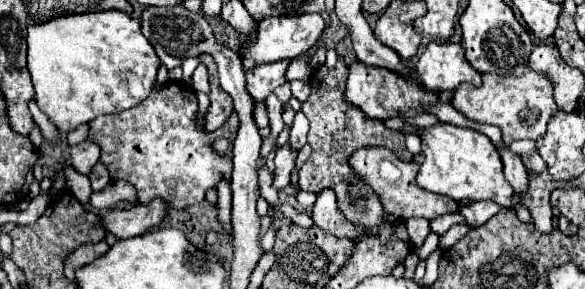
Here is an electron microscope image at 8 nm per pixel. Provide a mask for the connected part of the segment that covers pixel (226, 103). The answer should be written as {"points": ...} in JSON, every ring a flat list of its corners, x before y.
{"points":[[203,54,201,56,201,62,207,64,209,68,209,82,211,82,211,94,209,94,209,100,211,100,211,106,209,106,209,112,205,116,205,130,207,132,215,132,219,130,227,118,233,114,233,100,231,96,227,96,227,92,219,86,219,76,217,76,217,64,213,60,211,54]]}

